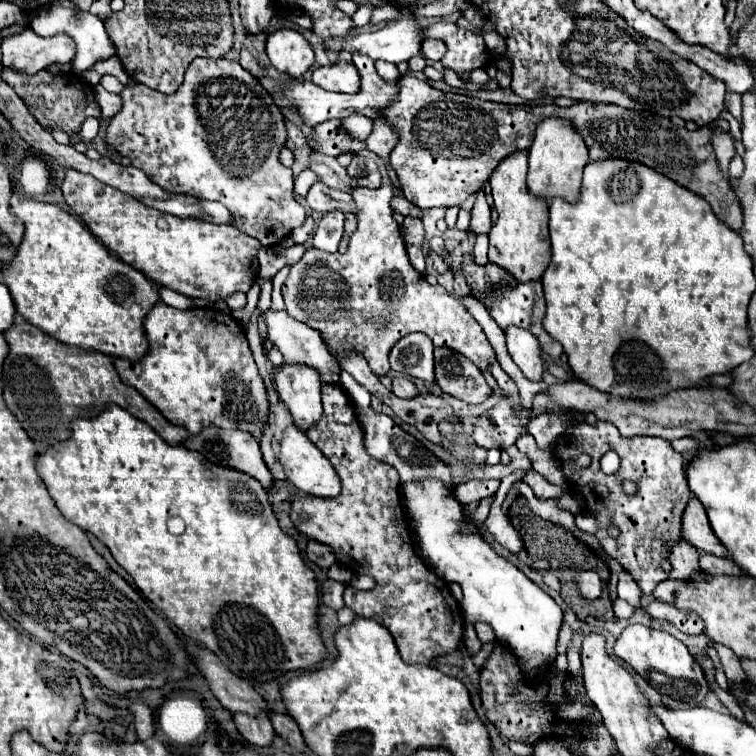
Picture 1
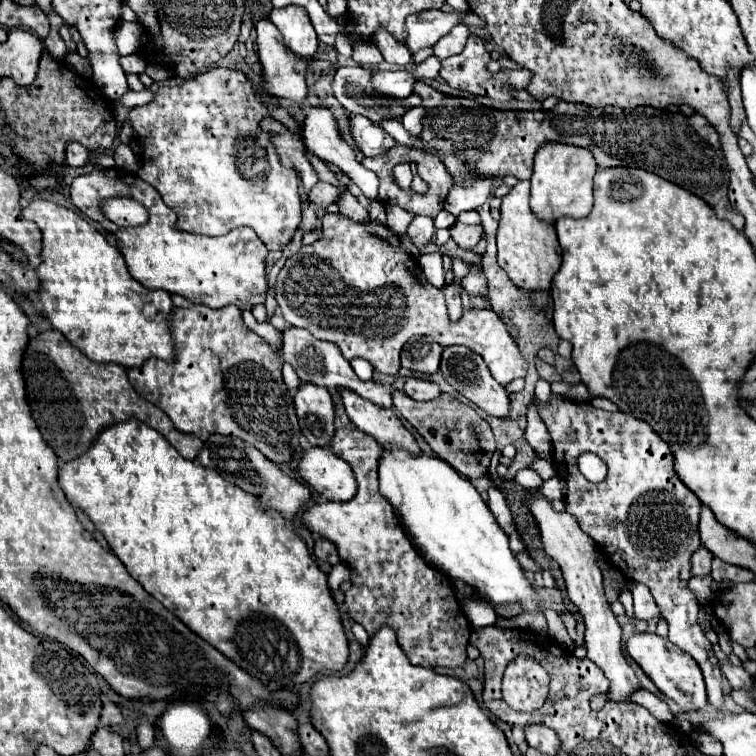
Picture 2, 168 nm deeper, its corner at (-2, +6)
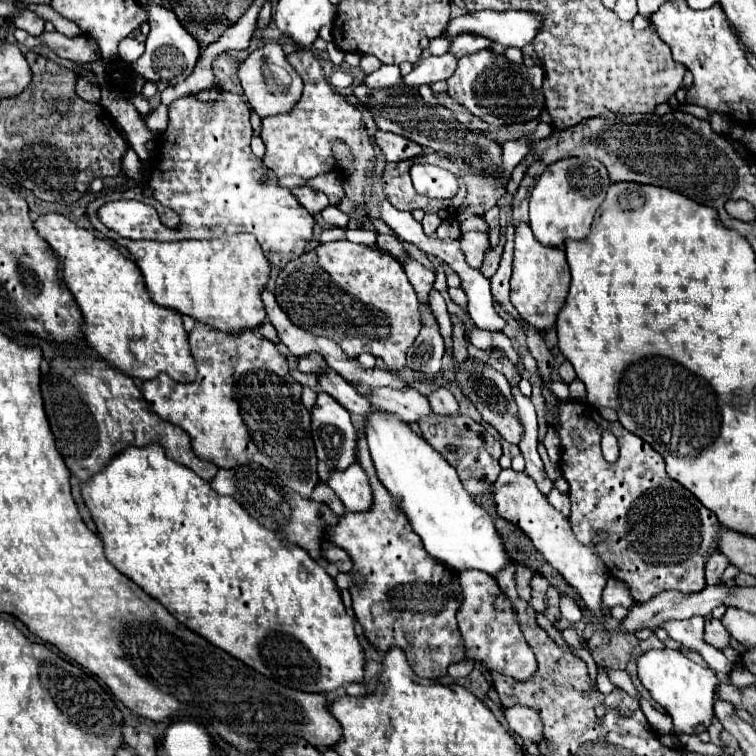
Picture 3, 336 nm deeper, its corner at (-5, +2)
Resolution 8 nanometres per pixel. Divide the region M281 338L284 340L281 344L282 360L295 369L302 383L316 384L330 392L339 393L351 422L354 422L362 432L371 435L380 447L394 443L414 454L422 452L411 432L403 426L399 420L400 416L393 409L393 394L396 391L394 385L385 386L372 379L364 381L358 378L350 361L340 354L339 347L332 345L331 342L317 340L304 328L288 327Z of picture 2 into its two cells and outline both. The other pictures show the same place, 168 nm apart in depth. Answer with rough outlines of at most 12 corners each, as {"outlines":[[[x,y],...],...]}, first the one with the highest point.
{"outlines":[[[304,328],[281,337],[302,383],[347,388],[392,409],[394,385],[358,378],[331,342]],[[336,388],[349,419],[380,447],[421,453],[395,409]]]}

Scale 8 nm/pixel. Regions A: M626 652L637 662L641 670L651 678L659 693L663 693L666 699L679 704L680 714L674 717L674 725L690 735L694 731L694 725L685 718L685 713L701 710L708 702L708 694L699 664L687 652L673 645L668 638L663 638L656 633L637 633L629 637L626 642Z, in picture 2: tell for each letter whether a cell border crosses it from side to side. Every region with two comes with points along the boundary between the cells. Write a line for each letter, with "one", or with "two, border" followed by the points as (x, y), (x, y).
A: one

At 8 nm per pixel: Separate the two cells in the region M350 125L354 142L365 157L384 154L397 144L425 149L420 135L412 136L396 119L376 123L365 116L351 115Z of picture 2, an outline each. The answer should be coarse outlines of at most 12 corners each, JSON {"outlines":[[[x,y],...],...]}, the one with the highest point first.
{"outlines":[[[351,115],[354,142],[365,157],[398,144],[380,123]],[[401,121],[380,122],[398,144],[425,149],[420,135],[412,136]]]}

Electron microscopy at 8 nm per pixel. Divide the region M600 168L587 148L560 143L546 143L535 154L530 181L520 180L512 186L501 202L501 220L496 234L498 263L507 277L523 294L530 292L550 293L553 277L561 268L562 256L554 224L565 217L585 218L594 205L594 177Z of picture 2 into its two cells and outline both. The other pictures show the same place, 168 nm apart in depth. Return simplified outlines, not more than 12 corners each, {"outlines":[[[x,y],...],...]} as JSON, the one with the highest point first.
{"outlines":[[[587,148],[535,154],[530,208],[554,225],[585,218],[600,168]],[[530,181],[500,207],[499,266],[523,294],[550,293],[562,264]]]}

